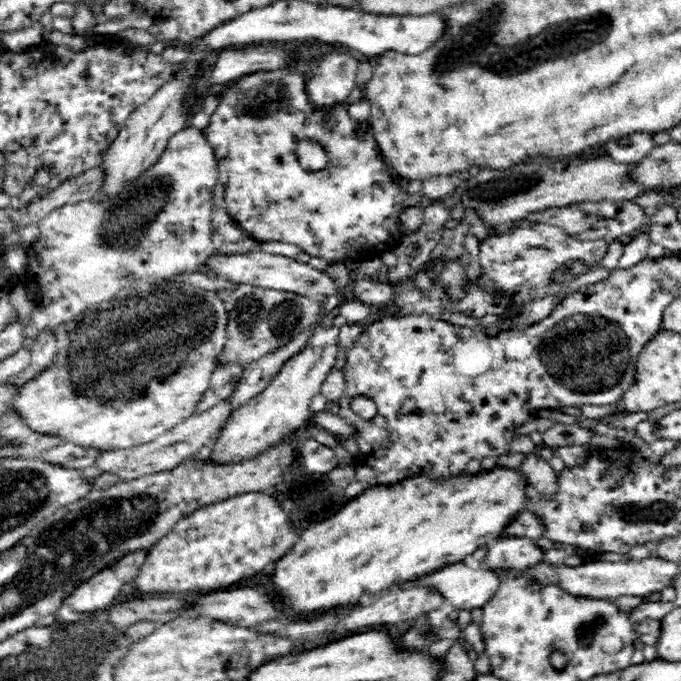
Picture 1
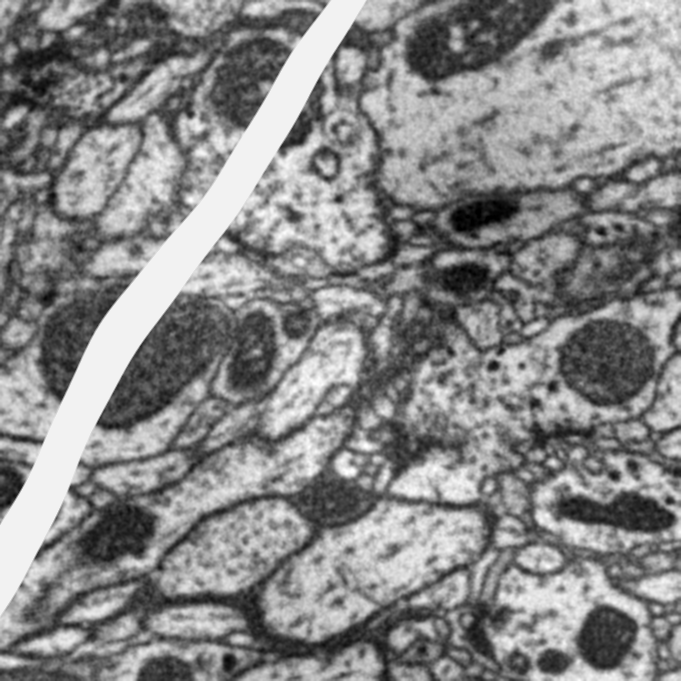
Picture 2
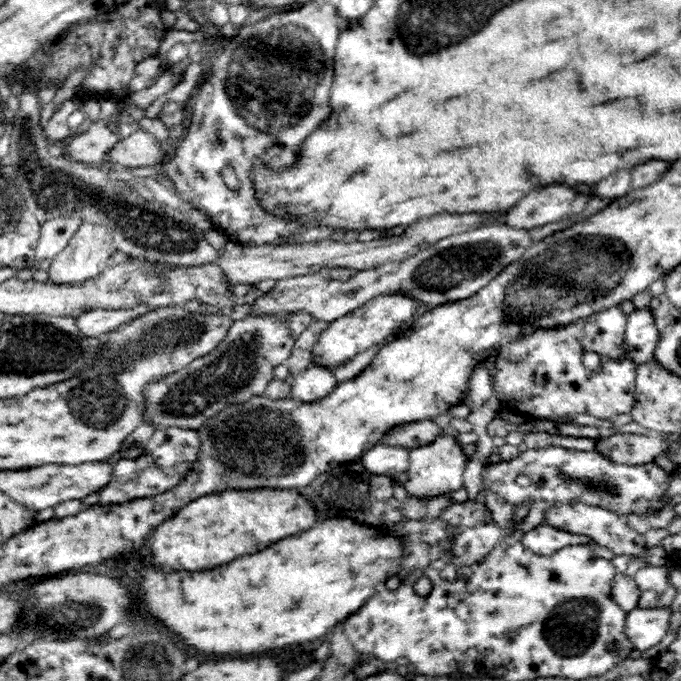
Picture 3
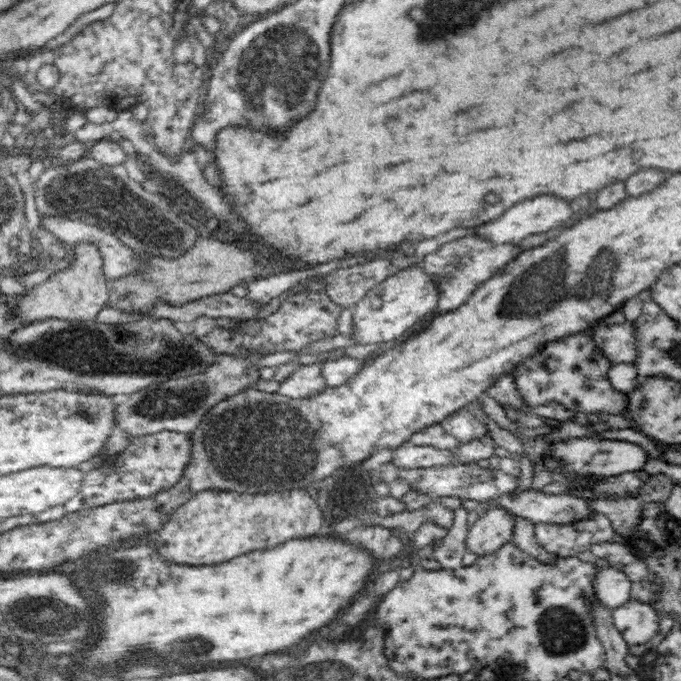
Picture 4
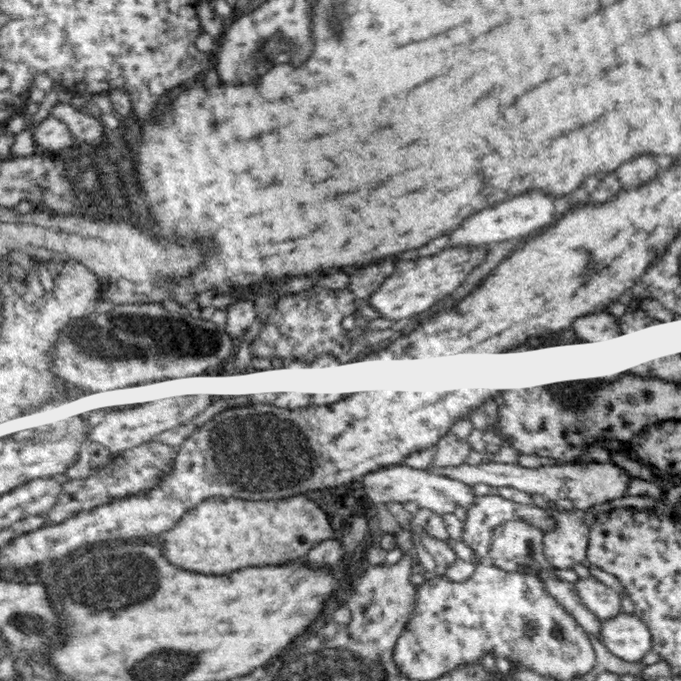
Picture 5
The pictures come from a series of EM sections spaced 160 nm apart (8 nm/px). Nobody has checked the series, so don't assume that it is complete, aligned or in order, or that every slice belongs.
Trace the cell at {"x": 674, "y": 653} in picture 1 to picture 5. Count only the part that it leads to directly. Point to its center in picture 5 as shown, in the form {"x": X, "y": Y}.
{"x": 627, "y": 637}

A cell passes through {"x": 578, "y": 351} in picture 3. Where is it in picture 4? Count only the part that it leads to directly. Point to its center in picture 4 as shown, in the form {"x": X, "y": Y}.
{"x": 573, "y": 372}

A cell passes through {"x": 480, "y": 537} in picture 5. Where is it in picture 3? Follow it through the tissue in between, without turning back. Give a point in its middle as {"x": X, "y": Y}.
{"x": 601, "y": 526}

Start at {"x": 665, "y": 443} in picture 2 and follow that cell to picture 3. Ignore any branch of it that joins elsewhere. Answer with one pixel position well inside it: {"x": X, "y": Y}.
{"x": 628, "y": 449}

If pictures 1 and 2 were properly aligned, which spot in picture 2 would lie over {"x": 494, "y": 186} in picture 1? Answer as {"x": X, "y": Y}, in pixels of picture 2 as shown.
{"x": 511, "y": 196}

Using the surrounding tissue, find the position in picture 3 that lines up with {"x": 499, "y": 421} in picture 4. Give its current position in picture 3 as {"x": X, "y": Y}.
{"x": 499, "y": 421}

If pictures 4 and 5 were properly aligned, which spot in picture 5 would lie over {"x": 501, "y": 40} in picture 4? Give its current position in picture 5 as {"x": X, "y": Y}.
{"x": 498, "y": 16}

